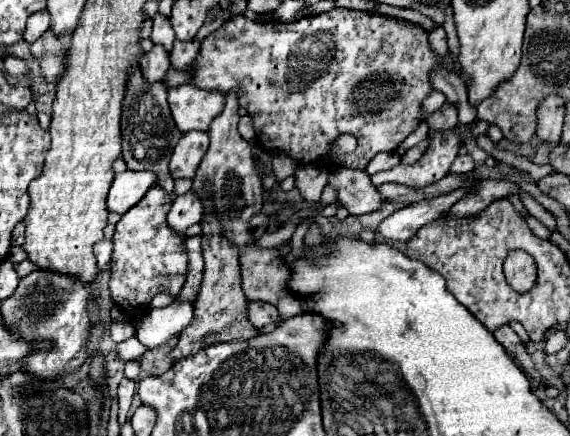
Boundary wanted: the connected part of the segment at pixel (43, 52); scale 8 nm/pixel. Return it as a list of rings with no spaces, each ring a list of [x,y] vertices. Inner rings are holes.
[[[48,30],[30,46],[32,56],[40,62],[40,72],[44,82],[56,84],[66,72],[66,52],[56,34]]]

